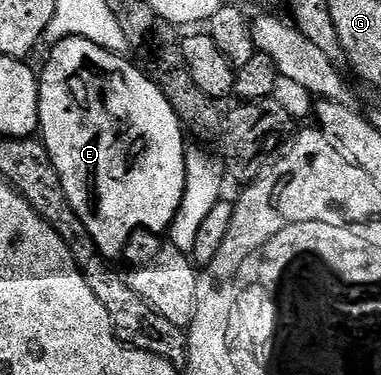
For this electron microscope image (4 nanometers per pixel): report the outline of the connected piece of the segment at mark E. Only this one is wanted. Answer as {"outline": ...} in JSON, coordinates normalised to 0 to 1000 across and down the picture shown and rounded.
{"outline":[[[168,99],[150,120],[134,123],[131,139],[136,144],[129,147],[126,165],[115,173],[115,197],[110,189],[100,205],[105,237],[105,341],[100,355],[152,456],[152,477],[163,477],[163,509],[173,509],[184,552],[205,573],[205,584],[215,584],[226,616],[236,616],[247,648],[262,664],[262,677],[286,691],[304,691],[304,683],[333,659],[336,640],[357,619],[362,619],[360,624],[375,616],[420,627],[449,613],[451,589],[462,581],[462,565],[478,541],[478,520],[488,499],[488,424],[483,421],[488,347],[449,285],[449,275],[438,269],[436,253],[420,240],[417,224],[375,181],[354,184],[333,163],[339,157],[333,149],[278,136],[268,125],[257,125],[257,115],[236,115],[236,104],[213,99]]]}

